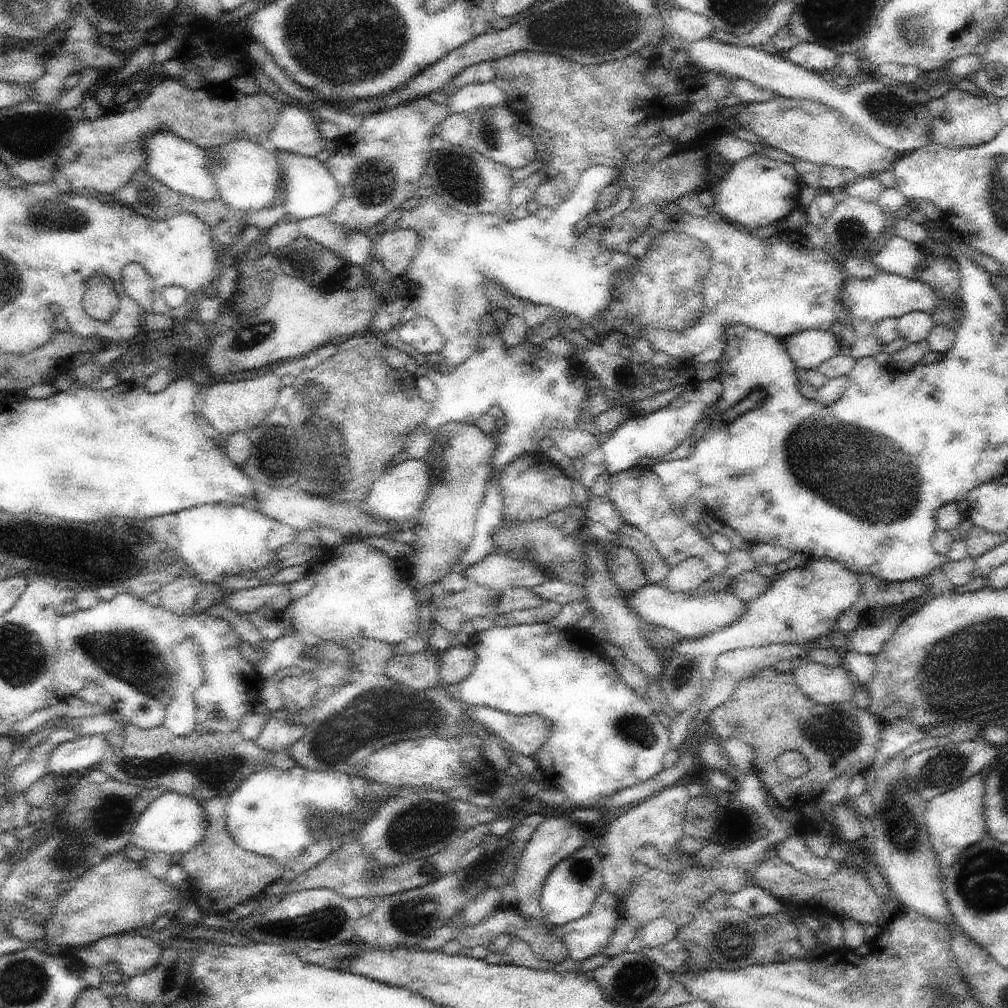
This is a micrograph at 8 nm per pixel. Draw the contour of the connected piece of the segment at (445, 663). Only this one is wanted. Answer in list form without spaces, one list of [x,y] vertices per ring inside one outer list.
[[[454,645],[440,654],[441,680],[445,687],[454,689],[474,671],[476,652],[470,645]]]

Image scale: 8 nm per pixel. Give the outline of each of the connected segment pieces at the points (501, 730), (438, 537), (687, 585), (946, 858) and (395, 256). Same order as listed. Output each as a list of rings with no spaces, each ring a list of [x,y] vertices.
[[[481,705],[467,707],[470,717],[474,721],[480,722],[488,731],[498,737],[501,742],[509,744],[523,757],[534,756],[534,754],[538,756],[540,750],[546,744],[546,738],[548,738],[550,730],[552,730],[548,718],[542,718],[542,716],[512,715]]]
[[[450,422],[438,428],[436,432],[436,444],[432,446],[430,454],[426,456],[426,462],[430,464],[432,472],[432,491],[428,500],[424,502],[420,512],[419,522],[413,532],[416,534],[414,553],[410,558],[412,577],[408,578],[410,586],[418,588],[431,588],[432,584],[440,583],[449,573],[455,571],[456,562],[462,558],[468,546],[475,538],[475,527],[480,508],[484,503],[490,484],[490,476],[494,472],[494,454],[498,450],[498,438],[482,432],[475,424],[464,422]]]
[[[691,557],[673,567],[668,575],[662,578],[670,592],[692,593],[710,577],[710,568],[706,560]]]
[[[986,772],[976,774],[968,778],[966,782],[957,788],[934,798],[927,804],[925,820],[930,832],[930,842],[936,852],[942,876],[948,874],[948,870],[958,862],[962,852],[980,842],[987,836],[987,825],[985,819],[985,806],[987,797]]]
[[[398,229],[381,232],[374,242],[372,260],[382,262],[382,266],[395,277],[404,277],[414,260],[419,247],[419,236],[414,229]]]

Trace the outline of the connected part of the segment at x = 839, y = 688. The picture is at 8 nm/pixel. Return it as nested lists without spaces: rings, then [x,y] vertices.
[[[806,660],[792,671],[794,682],[816,704],[843,704],[854,700],[855,686],[849,678],[845,665],[828,667]]]

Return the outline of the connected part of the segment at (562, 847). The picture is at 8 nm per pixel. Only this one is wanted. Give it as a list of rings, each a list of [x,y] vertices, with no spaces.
[[[550,815],[546,817],[546,820],[532,834],[515,869],[514,884],[519,914],[526,916],[526,918],[538,918],[538,920],[543,918],[541,894],[547,877],[562,860],[565,860],[570,854],[578,852],[580,848],[588,846],[588,838],[590,837],[588,830],[582,824],[575,822],[574,818],[568,818],[568,816],[558,816],[557,818]]]

